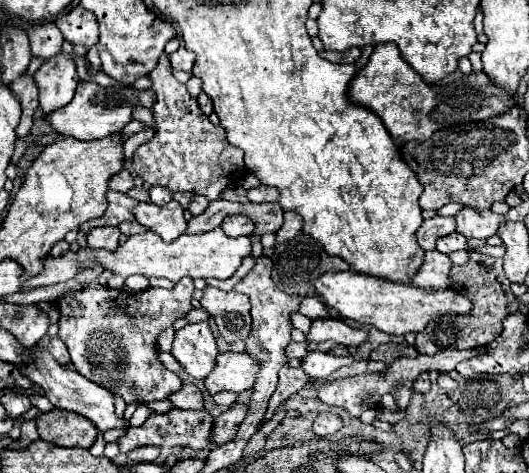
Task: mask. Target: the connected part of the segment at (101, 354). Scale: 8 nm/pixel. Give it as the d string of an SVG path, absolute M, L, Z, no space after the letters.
M102 268L80 272L76 280L82 284L82 290L68 292L56 302L60 310L58 336L68 346L76 372L112 394L120 394L126 404L166 400L182 388L182 380L158 360L156 340L162 330L192 310L192 278L182 278L172 290L148 288L128 294L96 284L98 274L102 274Z

